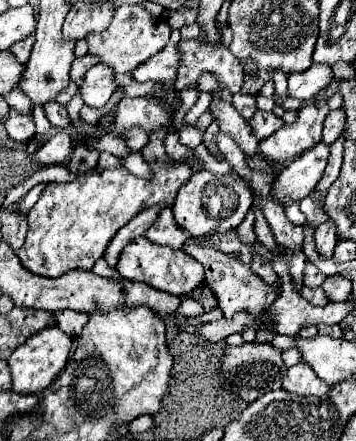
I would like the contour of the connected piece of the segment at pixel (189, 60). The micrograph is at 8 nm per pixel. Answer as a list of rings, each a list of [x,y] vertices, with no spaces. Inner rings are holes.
[[[193,38],[179,42],[179,68],[175,76],[175,90],[197,88],[199,76],[209,72],[229,92],[237,94],[243,84],[243,66],[223,42],[211,44],[207,38]]]

